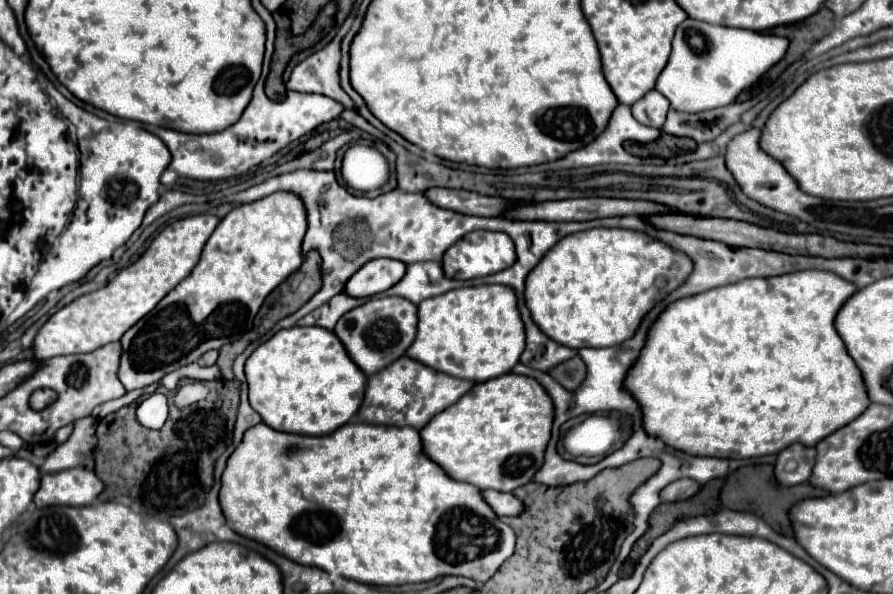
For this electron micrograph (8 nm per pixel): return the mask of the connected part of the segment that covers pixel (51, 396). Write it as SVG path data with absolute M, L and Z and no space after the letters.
M38 389L31 395L29 403L31 408L40 411L53 403L57 398L57 394L50 389Z

